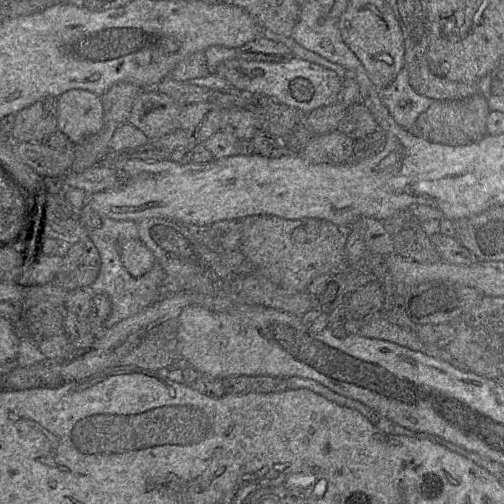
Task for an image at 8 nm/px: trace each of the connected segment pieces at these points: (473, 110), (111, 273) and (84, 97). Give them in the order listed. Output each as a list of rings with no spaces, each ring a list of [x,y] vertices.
[[[481,93],[458,100],[435,100],[410,128],[405,129],[414,136],[435,143],[451,146],[471,144],[487,134],[489,112],[487,98]]]
[[[103,218],[103,224],[98,229],[88,231],[89,239],[97,247],[101,258],[100,273],[90,286],[91,291],[93,294],[106,294],[112,304],[111,313],[104,322],[104,330],[139,313],[166,296],[162,296],[162,284],[166,273],[159,264],[156,264],[143,277],[135,278],[130,275],[121,261],[120,248],[122,244],[128,240],[139,239],[137,223],[129,220]]]
[[[82,89],[66,91],[58,97],[57,129],[66,134],[73,144],[78,144],[85,138],[98,133],[104,124],[104,109],[102,96]]]

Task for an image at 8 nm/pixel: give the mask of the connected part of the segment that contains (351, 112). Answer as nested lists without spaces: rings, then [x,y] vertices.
[[[361,102],[354,103],[348,107],[337,126],[337,131],[348,135],[354,141],[363,139],[377,129],[379,129],[379,126],[373,115]]]

